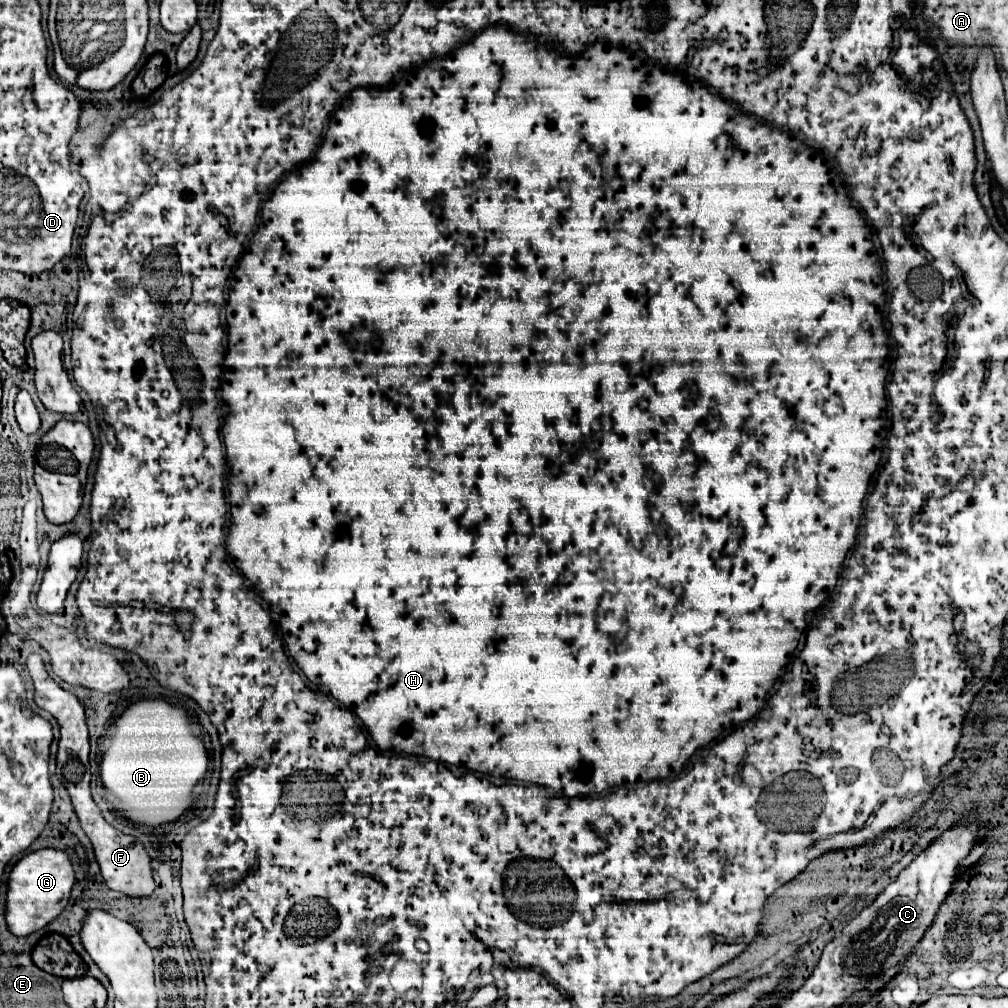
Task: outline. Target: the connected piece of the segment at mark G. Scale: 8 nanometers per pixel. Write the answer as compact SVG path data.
M36 850L22 856L10 872L6 894L6 924L14 936L28 936L52 922L68 904L74 884L74 870L60 850Z

